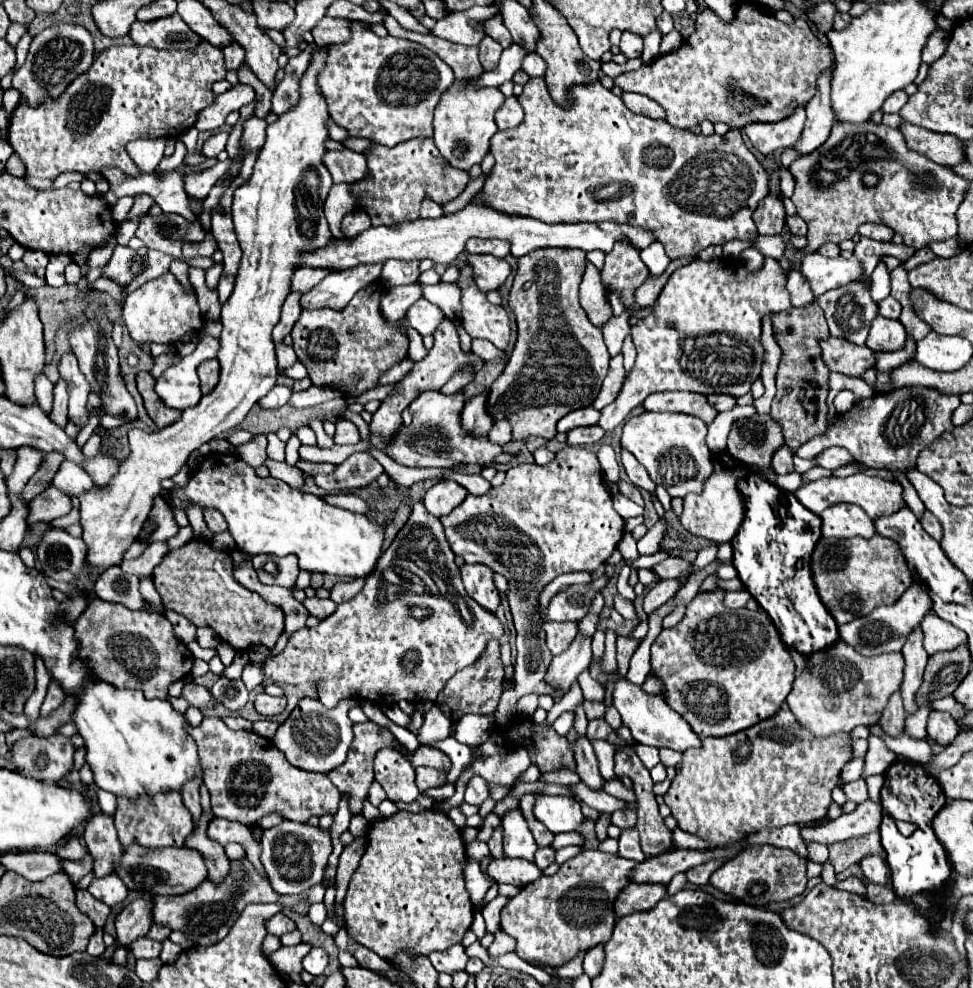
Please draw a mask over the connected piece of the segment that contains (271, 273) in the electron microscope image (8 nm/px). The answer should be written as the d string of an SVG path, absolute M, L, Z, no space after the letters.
M322 46L316 48L312 52L312 60L306 68L306 72L300 78L300 100L296 106L292 106L288 112L280 114L276 122L268 124L266 128L266 144L264 148L258 152L256 164L254 164L254 172L248 178L246 184L238 186L234 192L234 202L232 202L232 220L234 220L234 230L236 236L240 240L242 246L242 260L240 260L240 268L236 274L236 286L232 296L226 300L226 304L222 306L222 334L220 334L220 350L218 350L218 362L220 362L220 382L216 384L216 388L204 396L196 406L188 408L182 412L180 420L176 420L174 424L158 430L158 432L144 432L140 428L130 428L128 432L128 440L130 440L130 456L122 462L120 472L114 476L114 480L104 488L98 490L96 486L92 490L88 490L86 494L80 494L80 526L84 528L84 542L88 546L88 564L92 568L96 568L96 572L92 570L92 576L86 578L82 576L80 582L76 584L76 588L82 592L78 598L72 598L70 602L62 602L60 610L64 612L64 616L74 622L74 618L78 618L80 612L84 612L86 608L86 594L92 590L92 584L96 582L98 574L104 572L108 566L120 564L122 562L122 554L126 552L126 548L136 540L144 520L148 518L148 512L152 508L152 500L154 496L160 492L160 480L164 478L172 478L182 464L188 460L188 456L198 450L204 442L210 442L212 438L216 438L222 432L228 432L232 428L236 428L244 416L250 412L250 408L262 398L266 396L274 384L276 384L276 354L274 354L274 342L272 342L272 328L278 324L280 318L280 306L284 304L284 298L290 292L290 278L292 272L300 266L300 252L304 250L316 250L322 248L326 244L332 242L332 232L328 228L328 222L324 218L322 206L324 200L328 196L328 190L332 186L332 176L328 174L328 168L324 166L322 158L328 152L324 142L330 138L328 136L328 102L324 98L324 94L320 94L320 86L318 86L318 74L320 70L324 70L324 62L328 58L328 48L330 46Z

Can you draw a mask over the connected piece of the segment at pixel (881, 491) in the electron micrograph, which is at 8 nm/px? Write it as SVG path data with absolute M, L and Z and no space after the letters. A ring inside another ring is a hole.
M862 472L852 474L848 478L836 478L836 476L828 476L828 478L820 478L814 482L804 484L802 488L796 490L796 498L814 514L822 514L828 506L838 504L838 502L850 502L856 504L860 508L864 508L864 512L870 518L880 518L886 514L896 512L900 506L904 506L904 498L902 498L902 486L884 478L876 478L876 476L866 476Z

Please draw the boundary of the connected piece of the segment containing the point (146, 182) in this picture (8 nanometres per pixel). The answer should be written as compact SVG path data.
M106 168L100 174L108 178L112 186L110 192L102 194L102 200L108 202L110 206L114 206L116 200L122 196L148 194L164 212L176 212L188 220L196 218L196 214L192 214L188 208L188 196L184 190L184 172L178 168L170 172L162 172L162 174L158 172L142 174L138 178L128 176L116 168Z

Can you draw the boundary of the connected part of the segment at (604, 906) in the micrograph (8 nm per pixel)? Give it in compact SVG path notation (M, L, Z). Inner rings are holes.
M586 850L572 860L564 862L560 870L552 876L542 876L534 880L532 884L524 886L518 896L514 896L504 908L502 908L502 930L516 940L516 954L526 962L538 962L540 966L558 968L566 962L570 962L580 950L590 950L592 946L604 944L610 940L614 924L616 924L616 912L614 902L616 894L624 890L632 880L628 874L636 868L636 862L628 862L620 858L618 854L606 854L600 850Z

